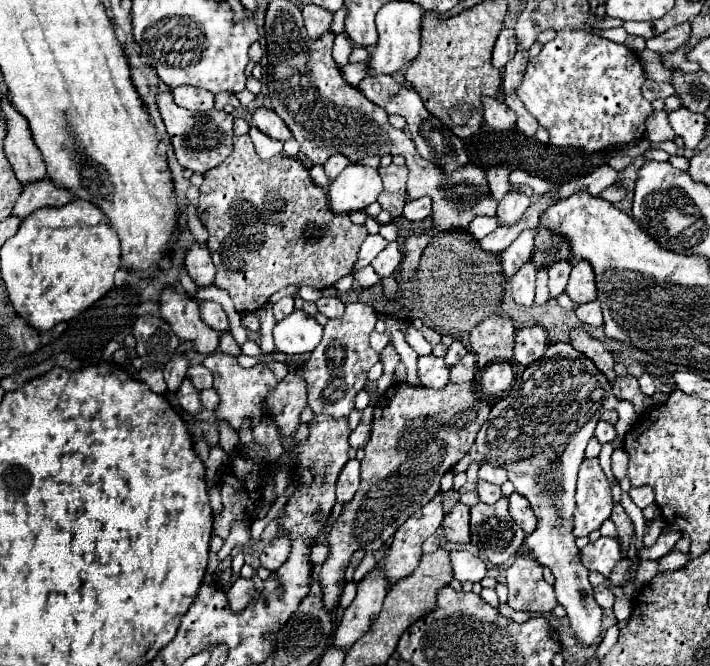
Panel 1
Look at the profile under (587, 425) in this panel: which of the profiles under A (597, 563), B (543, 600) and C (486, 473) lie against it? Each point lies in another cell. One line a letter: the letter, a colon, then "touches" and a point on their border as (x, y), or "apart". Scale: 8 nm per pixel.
A: touches (581, 561)
B: touches (532, 557)
C: touches (496, 465)

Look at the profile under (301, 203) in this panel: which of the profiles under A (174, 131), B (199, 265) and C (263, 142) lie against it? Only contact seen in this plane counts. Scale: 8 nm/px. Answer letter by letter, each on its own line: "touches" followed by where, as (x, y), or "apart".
A: touches (223, 159)
B: touches (212, 262)
C: touches (256, 150)

